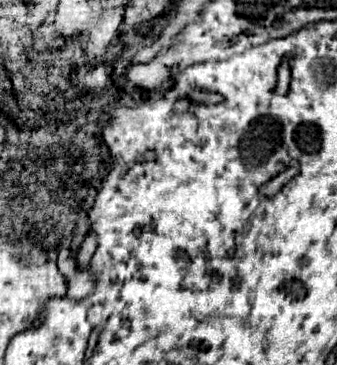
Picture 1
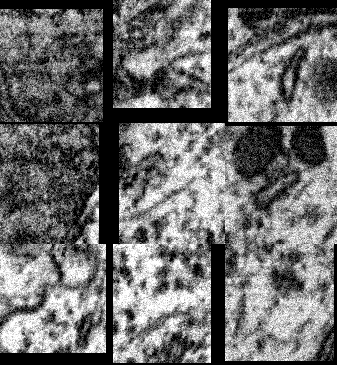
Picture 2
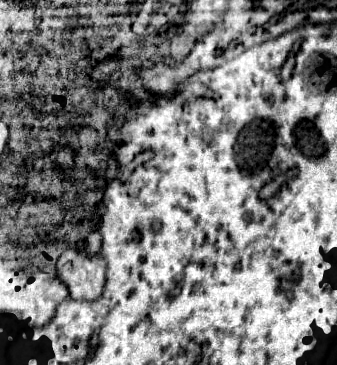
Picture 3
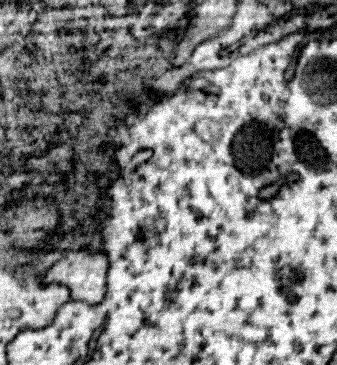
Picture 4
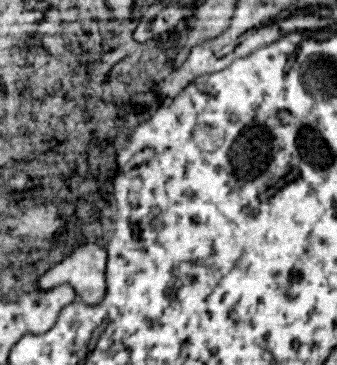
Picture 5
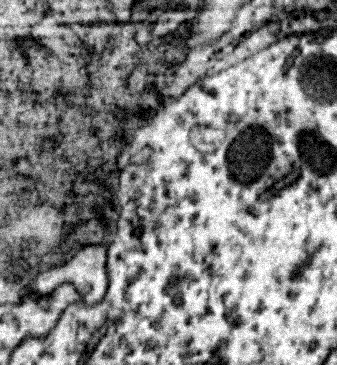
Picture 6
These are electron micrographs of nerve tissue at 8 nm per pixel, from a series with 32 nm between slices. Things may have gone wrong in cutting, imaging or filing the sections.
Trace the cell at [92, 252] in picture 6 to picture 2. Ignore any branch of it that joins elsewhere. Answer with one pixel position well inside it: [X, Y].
[77, 268]

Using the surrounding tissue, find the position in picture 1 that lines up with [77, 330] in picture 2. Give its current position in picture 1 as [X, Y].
[84, 345]

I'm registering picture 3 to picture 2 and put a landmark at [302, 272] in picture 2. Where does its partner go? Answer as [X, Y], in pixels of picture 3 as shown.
[308, 277]

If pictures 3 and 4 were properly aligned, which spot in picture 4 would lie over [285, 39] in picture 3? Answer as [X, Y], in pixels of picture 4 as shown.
[287, 42]

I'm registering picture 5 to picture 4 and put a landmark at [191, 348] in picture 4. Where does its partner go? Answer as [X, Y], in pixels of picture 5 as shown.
[193, 347]

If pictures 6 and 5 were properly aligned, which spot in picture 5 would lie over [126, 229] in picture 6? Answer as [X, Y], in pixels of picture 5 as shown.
[126, 229]

